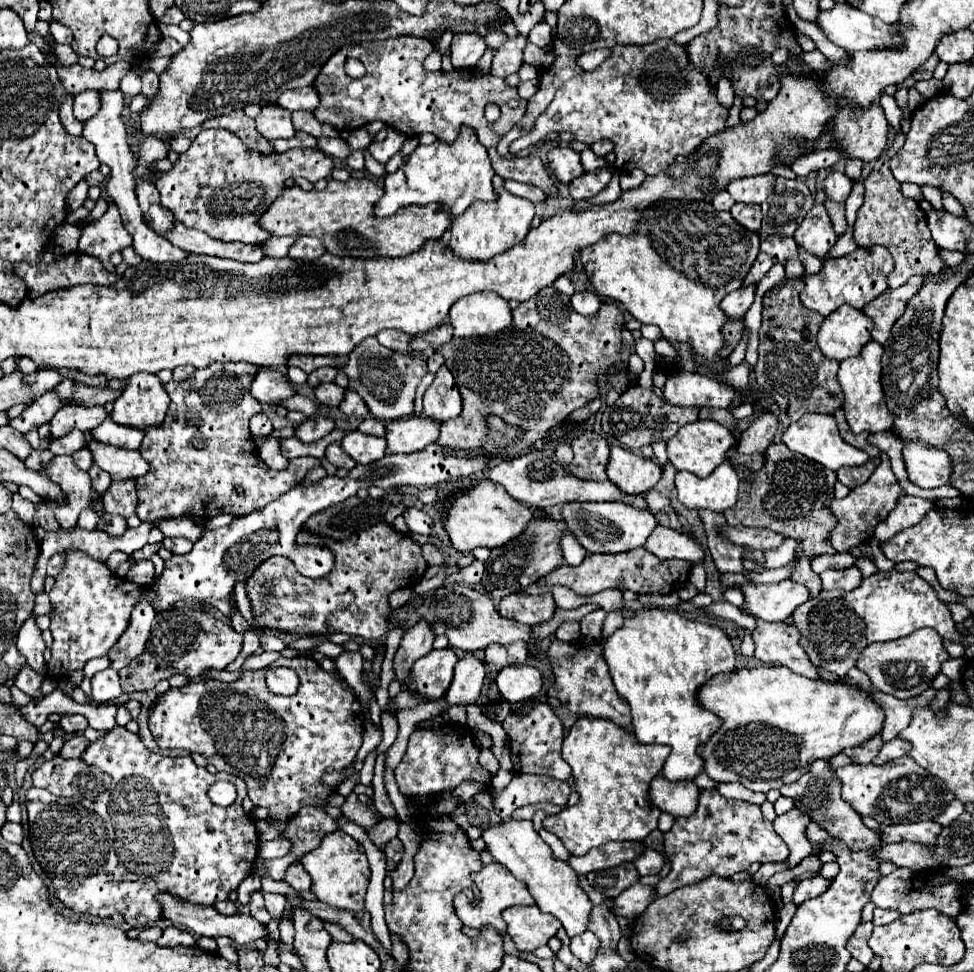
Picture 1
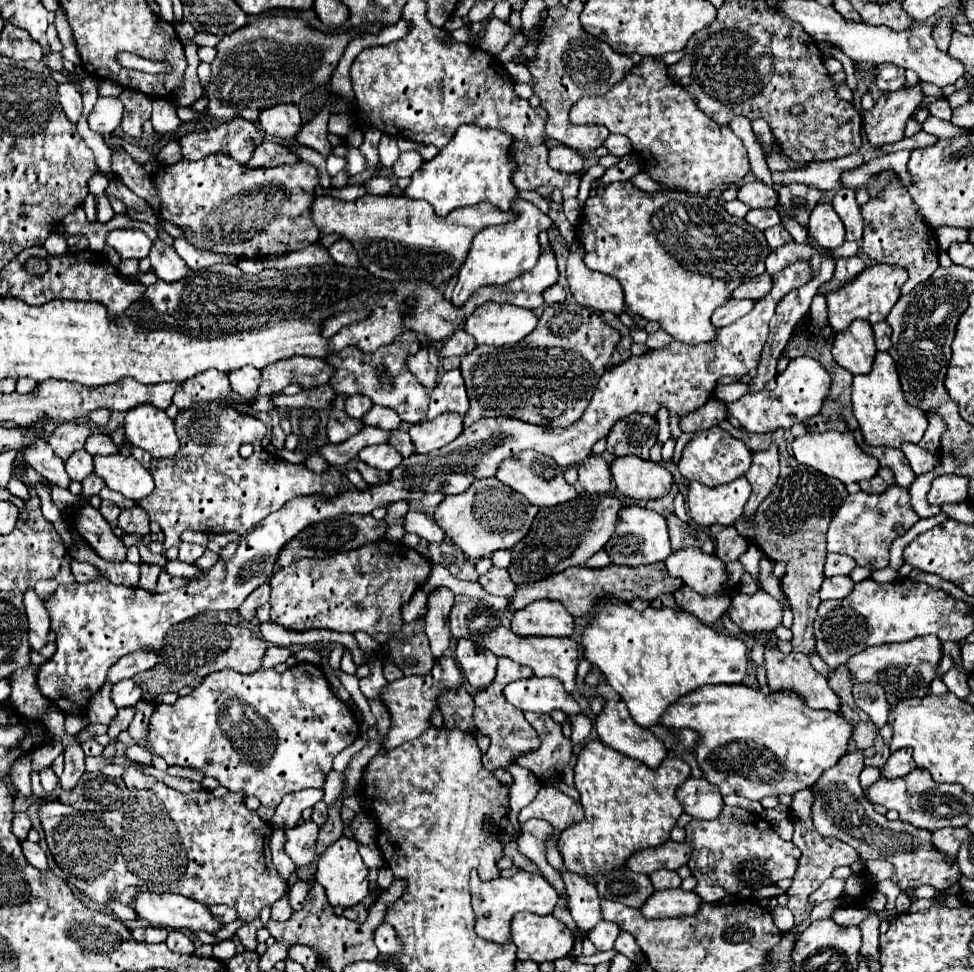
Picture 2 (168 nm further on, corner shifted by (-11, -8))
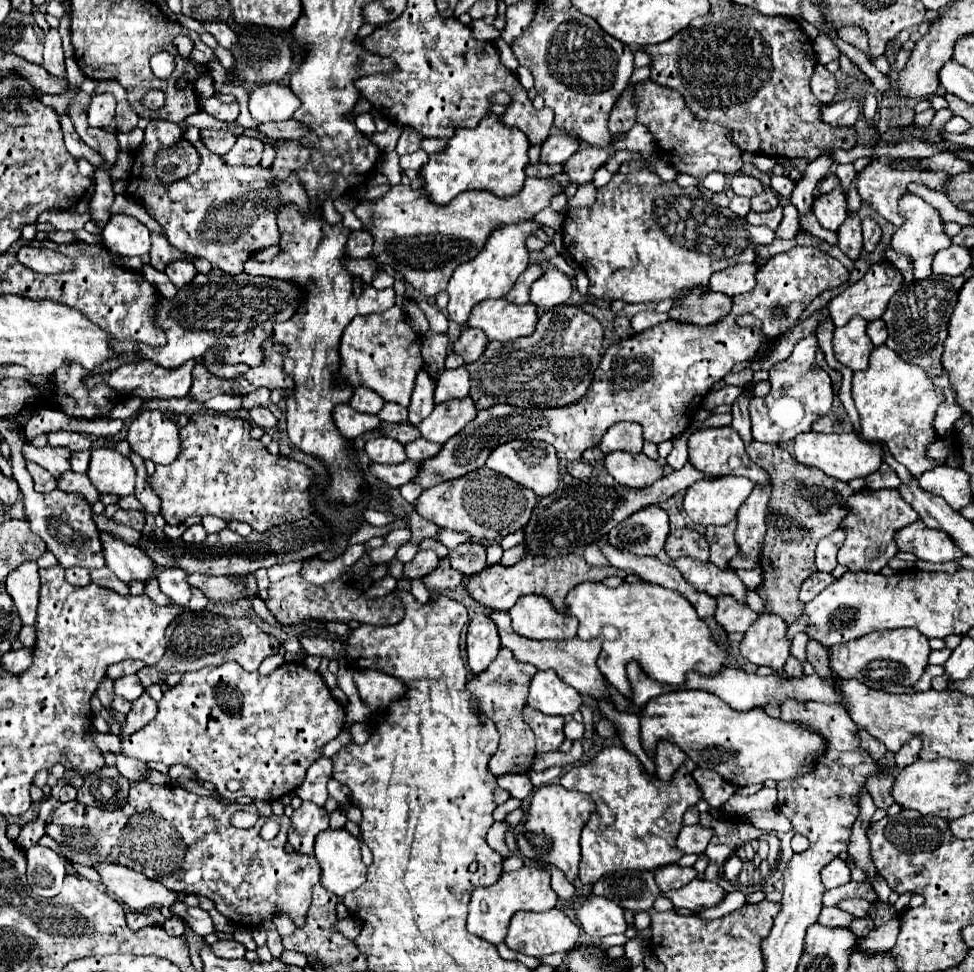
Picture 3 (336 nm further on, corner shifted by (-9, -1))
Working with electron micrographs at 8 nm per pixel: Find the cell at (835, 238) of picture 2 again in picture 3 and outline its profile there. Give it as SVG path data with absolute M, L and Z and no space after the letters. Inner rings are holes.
M836 186L828 194L818 194L814 198L812 212L818 218L820 226L836 232L846 218L846 198L842 194L842 186Z

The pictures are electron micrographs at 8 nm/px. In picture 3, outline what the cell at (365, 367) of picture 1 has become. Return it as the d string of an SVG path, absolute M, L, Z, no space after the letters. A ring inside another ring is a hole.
M392 306L380 314L356 316L342 334L336 382L352 388L366 386L380 394L386 402L396 402L408 408L416 374L422 368L420 344L420 336L412 332L408 316L400 306Z

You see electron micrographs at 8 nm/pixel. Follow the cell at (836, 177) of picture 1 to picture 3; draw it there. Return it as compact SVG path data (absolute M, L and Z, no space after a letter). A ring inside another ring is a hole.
M848 212L848 218L842 222L838 230L838 248L852 260L858 258L862 250L862 230L860 216L856 212Z

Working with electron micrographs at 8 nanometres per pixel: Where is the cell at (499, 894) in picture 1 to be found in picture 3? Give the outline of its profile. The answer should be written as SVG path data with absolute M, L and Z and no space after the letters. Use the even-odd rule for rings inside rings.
M524 866L516 872L504 872L492 886L478 888L472 894L470 908L468 908L468 930L490 944L500 944L506 936L506 928L514 912L528 910L528 912L548 912L556 906L558 896L550 886L550 872L536 866Z

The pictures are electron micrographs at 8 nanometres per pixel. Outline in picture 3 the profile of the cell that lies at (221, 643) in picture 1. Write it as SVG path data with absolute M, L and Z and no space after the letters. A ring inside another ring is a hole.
M186 610L180 616L176 616L170 626L166 628L166 652L164 658L156 666L146 666L138 670L138 678L142 680L142 686L148 688L154 682L164 682L166 674L172 672L192 672L200 670L204 666L220 666L224 662L238 662L246 672L256 672L260 662L276 654L280 648L280 642L264 632L258 624L254 624L250 618L222 618L210 610L192 612Z

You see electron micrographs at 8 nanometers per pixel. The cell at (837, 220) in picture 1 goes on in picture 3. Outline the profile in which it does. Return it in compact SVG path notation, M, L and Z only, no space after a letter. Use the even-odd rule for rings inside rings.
M792 204L784 206L784 218L776 230L776 238L794 238L798 234L798 210Z

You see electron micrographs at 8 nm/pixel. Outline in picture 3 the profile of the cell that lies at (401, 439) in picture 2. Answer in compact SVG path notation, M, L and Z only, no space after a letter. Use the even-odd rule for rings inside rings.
M416 438L416 440L412 440L412 442L406 442L404 448L406 448L406 456L408 456L410 460L432 458L432 456L440 450L438 444L432 444L432 442L424 440L424 438Z

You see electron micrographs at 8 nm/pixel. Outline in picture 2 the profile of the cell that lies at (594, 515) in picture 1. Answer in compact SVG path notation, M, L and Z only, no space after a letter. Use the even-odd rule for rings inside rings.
M628 505L626 509L622 509L616 533L604 545L604 551L610 555L614 565L638 567L638 565L664 561L672 553L666 519L662 515L658 515L656 511L648 511L648 509L640 507L640 505Z

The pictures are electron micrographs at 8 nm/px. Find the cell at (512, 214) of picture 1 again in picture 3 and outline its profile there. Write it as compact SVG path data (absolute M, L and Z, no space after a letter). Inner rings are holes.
M534 220L500 226L498 230L494 230L488 236L484 248L470 262L460 264L454 270L454 274L448 282L448 296L450 296L448 316L450 316L450 320L454 320L458 324L466 324L474 304L488 300L488 298L504 298L506 296L506 292L514 286L516 278L530 264L530 252L526 248L526 238L539 228L541 225Z

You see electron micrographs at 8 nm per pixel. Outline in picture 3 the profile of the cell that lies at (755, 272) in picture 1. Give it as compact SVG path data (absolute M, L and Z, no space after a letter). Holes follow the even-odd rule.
M758 264L730 266L728 270L712 274L712 290L730 296L750 292L756 286L756 272L758 272Z

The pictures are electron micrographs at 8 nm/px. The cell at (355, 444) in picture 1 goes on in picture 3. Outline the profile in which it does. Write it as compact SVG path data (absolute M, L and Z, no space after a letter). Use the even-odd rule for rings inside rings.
M386 436L370 438L366 442L364 450L372 462L380 462L380 464L400 464L406 460L404 446L392 438L386 438Z

